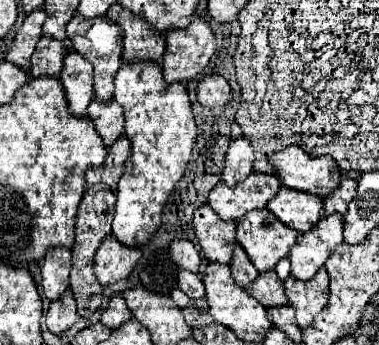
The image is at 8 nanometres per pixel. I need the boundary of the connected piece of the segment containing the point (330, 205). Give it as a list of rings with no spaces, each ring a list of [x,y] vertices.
[[[342,177],[340,185],[324,199],[324,215],[332,215],[332,213],[340,213],[344,215],[348,209],[350,199],[354,197],[354,189],[356,189],[356,181],[350,177]]]

